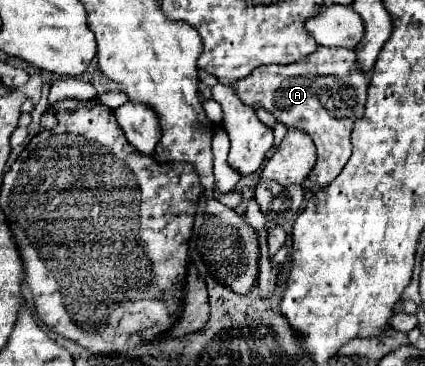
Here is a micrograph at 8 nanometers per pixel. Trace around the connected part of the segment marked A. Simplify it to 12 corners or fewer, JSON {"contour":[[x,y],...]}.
{"contour":[[351,49],[257,67],[231,87],[317,147],[309,181],[351,155],[367,83]]}

